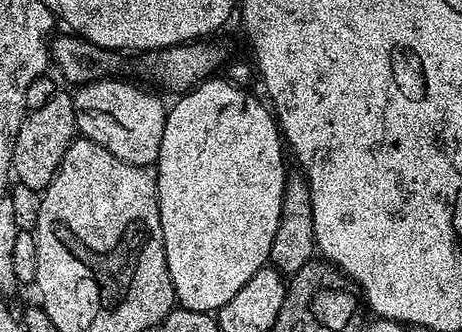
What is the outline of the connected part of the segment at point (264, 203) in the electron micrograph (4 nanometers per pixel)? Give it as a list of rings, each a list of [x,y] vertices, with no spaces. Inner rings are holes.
[[[211,77],[203,79],[189,91],[179,94],[173,104],[169,104],[166,113],[166,124],[164,125],[164,141],[160,141],[160,157],[156,164],[156,182],[158,184],[158,208],[160,209],[160,225],[164,237],[164,253],[168,261],[168,273],[172,277],[174,286],[174,298],[181,306],[187,307],[189,311],[205,311],[216,313],[244,285],[248,285],[248,277],[256,273],[261,267],[267,266],[270,250],[272,249],[272,237],[276,237],[276,225],[280,225],[280,209],[284,201],[284,189],[288,178],[286,171],[286,159],[282,156],[284,152],[284,140],[282,132],[275,119],[273,110],[261,98],[257,99],[244,87],[237,87],[225,77]]]

